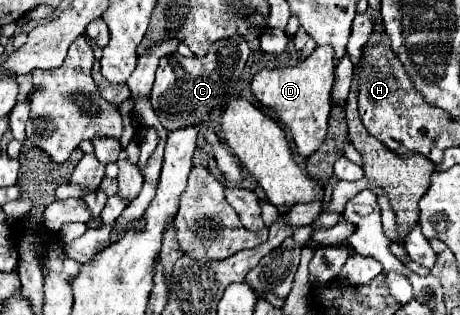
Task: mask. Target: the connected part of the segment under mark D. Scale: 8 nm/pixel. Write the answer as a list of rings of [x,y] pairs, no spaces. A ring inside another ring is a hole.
[[[316,46],[314,52],[292,68],[262,68],[252,78],[254,96],[268,108],[272,108],[284,126],[292,132],[296,150],[308,158],[326,140],[328,118],[332,110],[330,90],[334,86],[334,50],[332,46]]]

